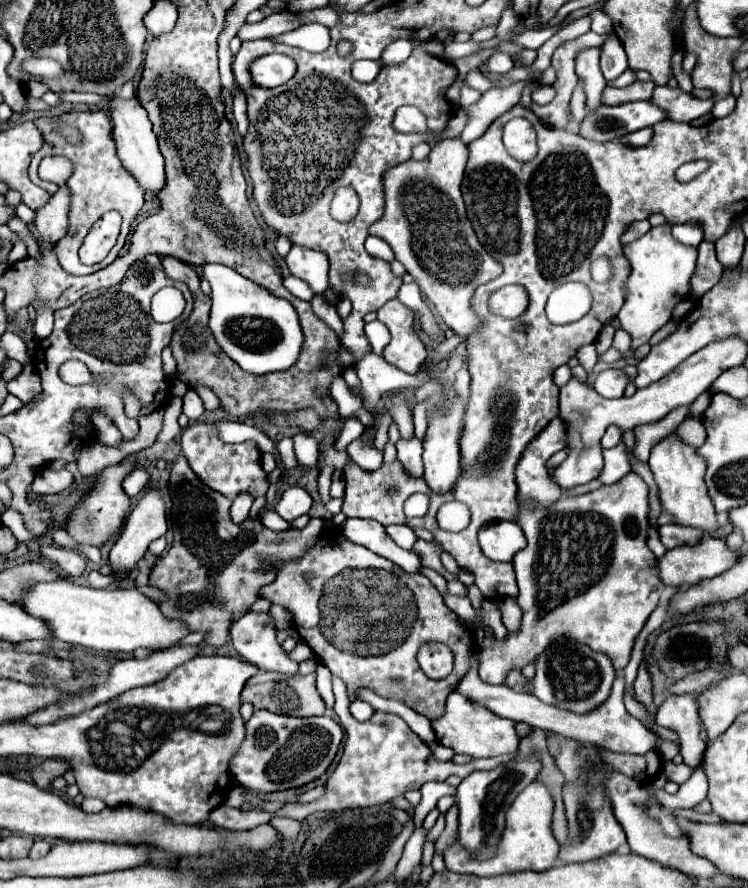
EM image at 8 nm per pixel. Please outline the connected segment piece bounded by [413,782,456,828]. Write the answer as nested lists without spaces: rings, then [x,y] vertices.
[[[427,782],[427,784],[421,788],[423,798],[421,798],[419,806],[415,806],[415,808],[417,808],[417,812],[413,814],[413,824],[415,824],[415,828],[419,828],[419,826],[423,824],[425,816],[435,808],[437,800],[447,795],[455,795],[455,792],[456,789],[453,788],[453,786],[449,786],[447,782]]]

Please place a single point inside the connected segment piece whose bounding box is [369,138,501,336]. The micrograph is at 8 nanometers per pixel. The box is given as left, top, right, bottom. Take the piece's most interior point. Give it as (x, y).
(425, 223)

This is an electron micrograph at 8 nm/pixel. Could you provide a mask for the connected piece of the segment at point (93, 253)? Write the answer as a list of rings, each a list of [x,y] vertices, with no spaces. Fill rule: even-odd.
[[[109,211],[91,228],[79,249],[80,261],[85,265],[99,263],[115,246],[122,218],[117,211]]]

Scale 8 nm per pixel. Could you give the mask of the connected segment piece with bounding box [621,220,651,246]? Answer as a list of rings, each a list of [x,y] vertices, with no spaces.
[[[639,220],[639,222],[633,222],[627,230],[625,230],[625,234],[621,236],[621,244],[625,246],[625,244],[631,244],[631,242],[635,242],[639,236],[643,236],[647,230],[651,228],[651,224],[647,222],[647,220]]]

